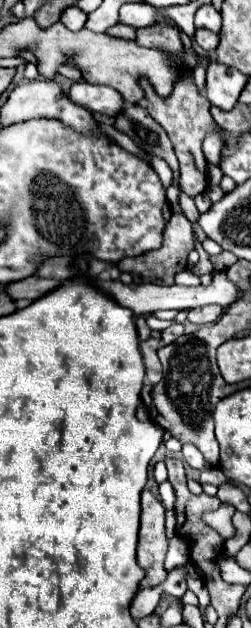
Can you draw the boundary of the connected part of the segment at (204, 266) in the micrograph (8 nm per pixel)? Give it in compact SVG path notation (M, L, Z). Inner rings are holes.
M194 236L194 248L199 252L200 259L196 265L189 266L189 270L199 277L212 273L214 266L210 261L210 255L203 249L201 242L197 240L197 236Z

